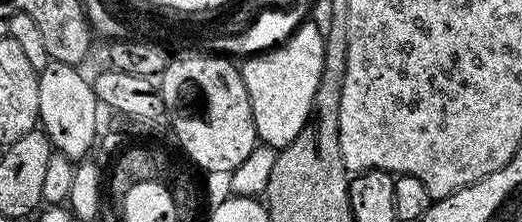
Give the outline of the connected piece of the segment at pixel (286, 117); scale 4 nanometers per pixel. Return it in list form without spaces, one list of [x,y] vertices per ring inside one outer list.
[[[309,18],[304,19],[278,46],[262,53],[258,58],[251,58],[247,65],[242,65],[241,71],[245,90],[249,94],[249,102],[253,110],[253,122],[255,123],[256,137],[266,147],[281,149],[289,146],[297,134],[305,126],[305,122],[311,117],[313,98],[317,94],[317,82],[321,82],[321,66],[325,58],[325,46],[323,45],[324,32],[317,30],[317,26]]]

